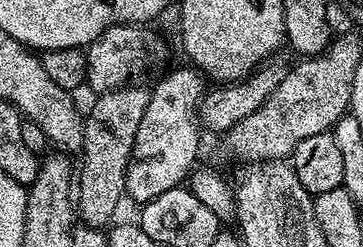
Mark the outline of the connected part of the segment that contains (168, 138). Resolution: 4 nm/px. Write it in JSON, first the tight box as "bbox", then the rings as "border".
{"bbox":[125,69,207,204],"border":[[[188,69],[163,75],[149,90],[149,103],[143,112],[143,120],[139,120],[139,132],[135,132],[135,148],[131,148],[125,177],[125,193],[137,204],[150,202],[155,196],[163,196],[163,192],[178,189],[198,161],[197,149],[201,146],[202,134],[199,107],[207,82],[196,69]]]}

